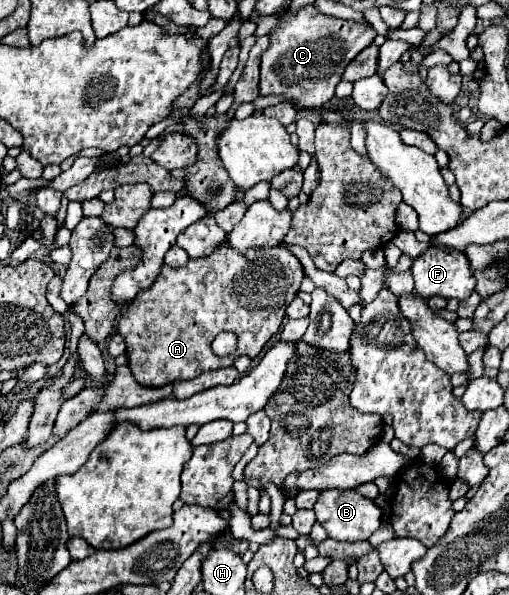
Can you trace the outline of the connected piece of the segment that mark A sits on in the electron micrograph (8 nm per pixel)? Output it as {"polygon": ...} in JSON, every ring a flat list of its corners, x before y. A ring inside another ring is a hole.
{"polygon":[[224,240,214,250,214,254,206,258,188,260,184,268,170,268,164,264,154,286,140,292,116,324,116,334,120,334,125,340,128,365,136,382,146,388,160,388,176,380,196,378,208,370,232,366,234,358,238,356,256,358,266,342,278,332,286,314,286,306,298,294,302,278,302,266,300,262,296,262,296,256,288,248,274,246,236,252,236,248,228,246,228,240],[242,304,258,304,260,308,248,310],[220,332,234,332,238,338,236,350,232,350,228,356,216,356,210,350,210,342]]}

